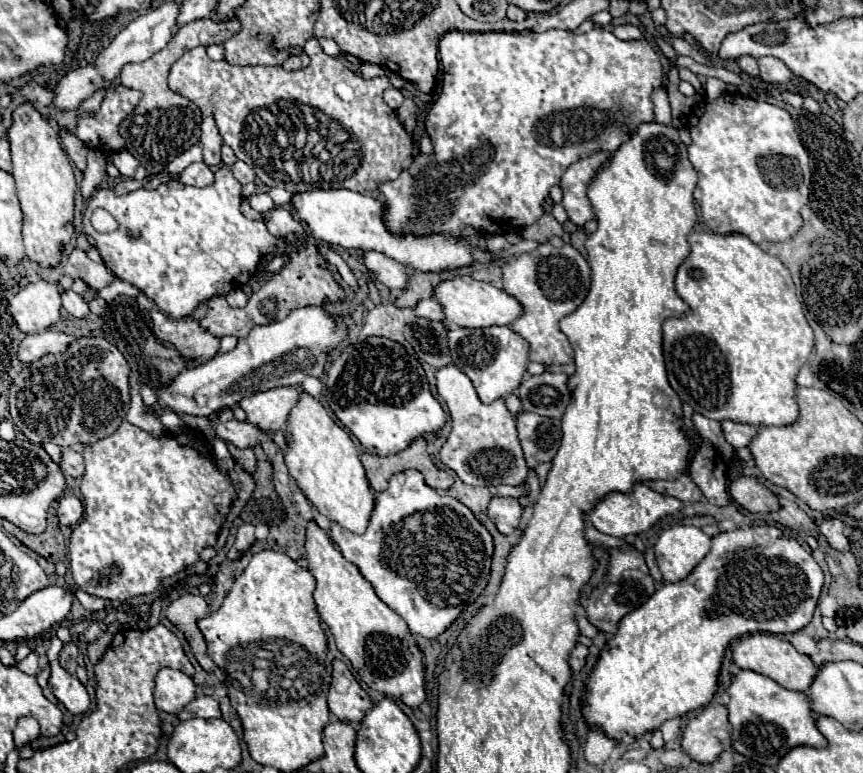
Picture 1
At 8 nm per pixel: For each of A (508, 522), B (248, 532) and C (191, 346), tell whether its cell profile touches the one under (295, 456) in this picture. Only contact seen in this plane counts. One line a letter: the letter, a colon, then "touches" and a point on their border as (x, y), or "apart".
A: apart
B: apart
C: apart

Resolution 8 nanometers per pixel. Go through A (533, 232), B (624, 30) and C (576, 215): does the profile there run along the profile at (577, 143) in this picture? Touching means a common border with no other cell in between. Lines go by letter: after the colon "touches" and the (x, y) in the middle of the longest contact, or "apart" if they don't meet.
A: touches (531, 223)
B: touches (625, 39)
C: touches (581, 159)

